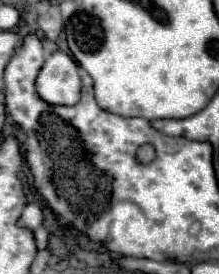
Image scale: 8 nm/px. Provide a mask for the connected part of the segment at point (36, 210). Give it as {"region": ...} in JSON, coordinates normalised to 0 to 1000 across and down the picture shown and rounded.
{"region":[[[119,748],[91,799],[82,799],[82,828],[110,828],[110,836],[137,836],[137,843],[164,843],[174,828],[192,821],[192,748]]]}

